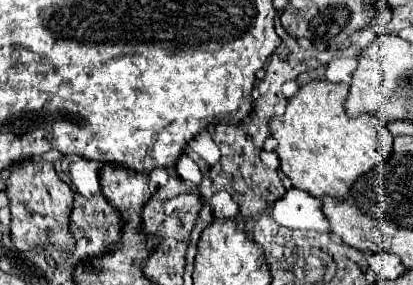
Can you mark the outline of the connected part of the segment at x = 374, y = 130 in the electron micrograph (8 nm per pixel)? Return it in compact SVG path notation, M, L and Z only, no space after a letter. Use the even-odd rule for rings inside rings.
M310 81L304 85L296 97L292 97L286 105L286 111L282 117L274 117L270 121L272 137L278 141L276 153L280 157L280 169L286 173L286 177L292 181L292 187L304 189L310 195L322 199L322 197L348 197L348 191L368 171L384 165L392 157L392 135L388 127L374 115L360 115L358 119L352 119L346 115L344 101L348 97L348 85L344 83L330 83L330 81Z

